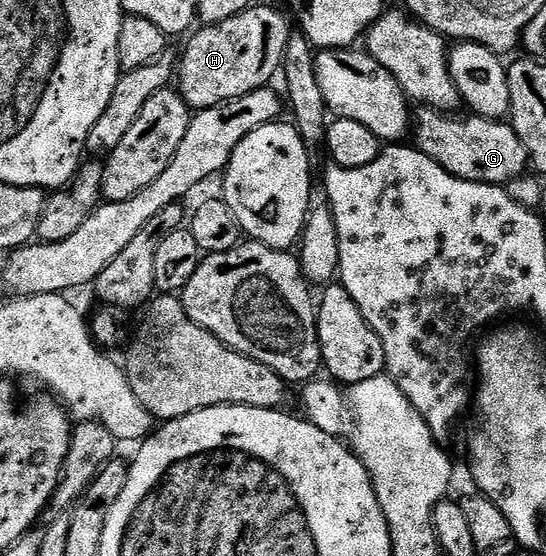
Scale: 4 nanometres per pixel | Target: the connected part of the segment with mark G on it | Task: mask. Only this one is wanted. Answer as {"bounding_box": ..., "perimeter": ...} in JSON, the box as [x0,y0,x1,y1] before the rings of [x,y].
{"bounding_box":[412,107,530,186],"perimeter":[[[419,107],[412,124],[412,140],[418,151],[431,156],[448,174],[468,182],[505,186],[523,175],[530,164],[530,156],[513,124],[483,116],[462,117],[462,114],[443,114],[435,108]]]}

